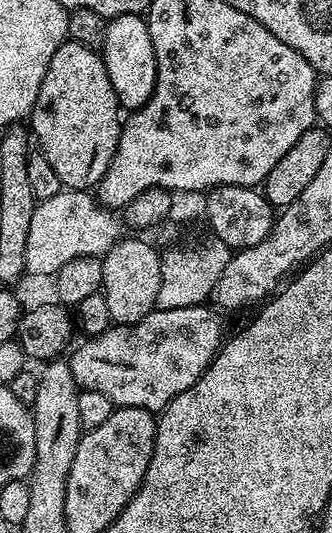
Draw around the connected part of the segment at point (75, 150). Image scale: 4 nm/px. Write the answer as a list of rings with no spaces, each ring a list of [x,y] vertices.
[[[70,39],[65,40],[62,46],[58,46],[58,50],[54,50],[54,58],[50,58],[46,78],[42,78],[42,86],[38,90],[38,98],[30,117],[31,135],[35,143],[36,140],[40,143],[39,151],[46,162],[50,162],[50,167],[54,174],[58,174],[65,189],[78,192],[95,189],[114,158],[121,127],[122,109],[116,101],[114,86],[110,86],[110,74],[106,74],[103,55],[95,48],[87,48]]]

